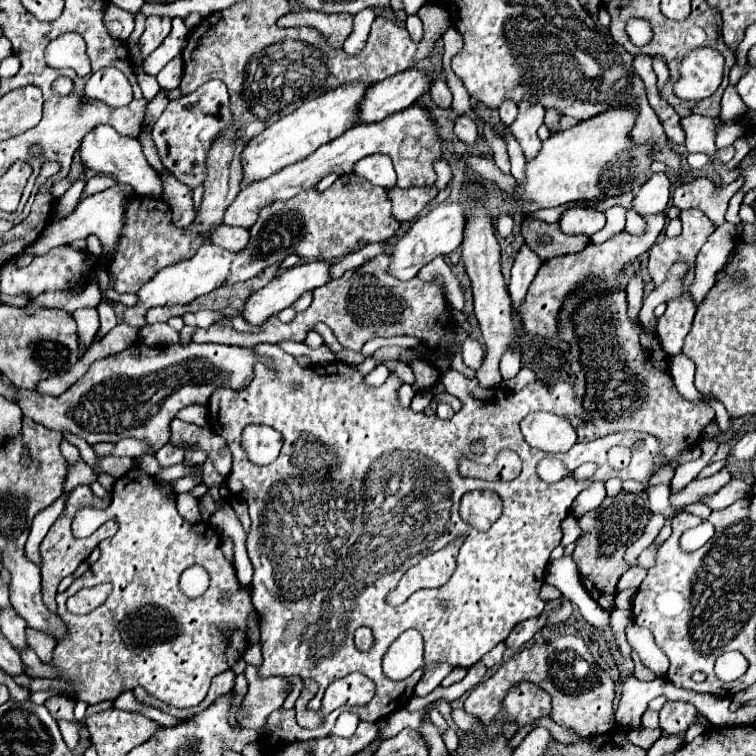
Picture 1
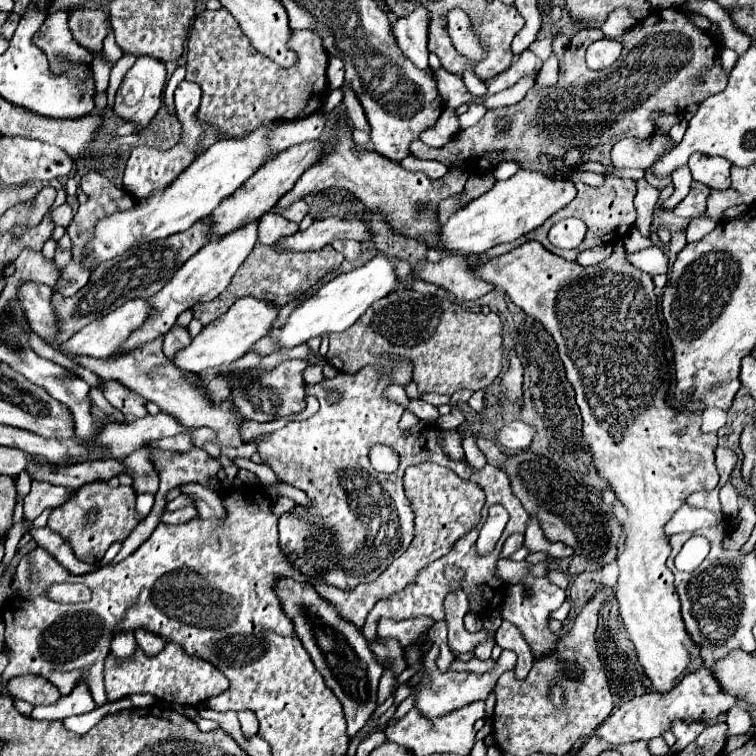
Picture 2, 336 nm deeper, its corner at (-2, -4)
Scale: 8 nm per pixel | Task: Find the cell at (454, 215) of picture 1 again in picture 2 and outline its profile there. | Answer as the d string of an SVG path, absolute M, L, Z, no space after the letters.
M377 253L367 263L355 267L349 273L343 273L335 277L333 281L325 283L313 297L309 297L303 305L299 305L287 319L287 323L277 331L277 339L281 347L295 347L301 343L307 343L311 337L327 335L345 331L351 327L369 305L373 305L377 299L387 297L397 285L397 273L395 263L387 253Z

